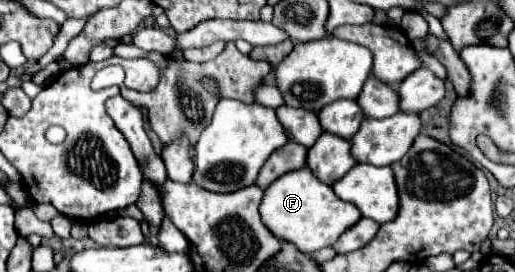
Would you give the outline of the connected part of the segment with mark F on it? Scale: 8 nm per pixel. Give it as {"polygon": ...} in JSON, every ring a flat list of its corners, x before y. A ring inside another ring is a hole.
{"polygon":[[307,166,277,178,265,190,265,198,261,202,259,212,265,226,277,238,297,244,297,248,307,254,313,254,325,246,333,246,339,236,353,224,357,224,361,218,361,212,355,204,337,198,333,188,315,178,315,174]]}

